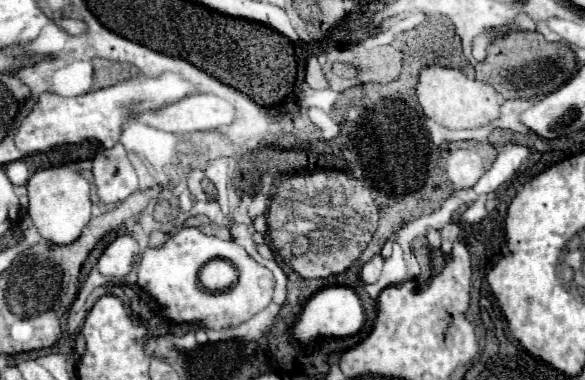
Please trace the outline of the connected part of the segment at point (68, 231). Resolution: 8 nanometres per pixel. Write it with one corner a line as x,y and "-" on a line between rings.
62,164
56,168
44,168
32,174
26,182
28,188
28,216
34,226
42,234
44,240
52,244
70,244
80,236
84,224
90,220
90,182
70,164

